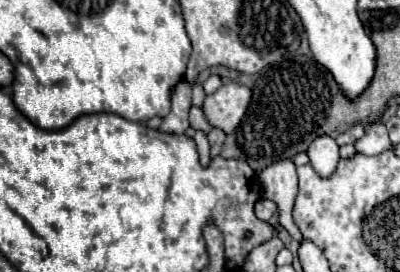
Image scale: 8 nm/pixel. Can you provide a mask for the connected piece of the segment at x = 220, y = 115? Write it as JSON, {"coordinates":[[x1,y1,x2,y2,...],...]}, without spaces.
{"coordinates":[[227,81,217,93,205,99,203,111,213,127,231,133,243,119,253,91,239,81]]}

